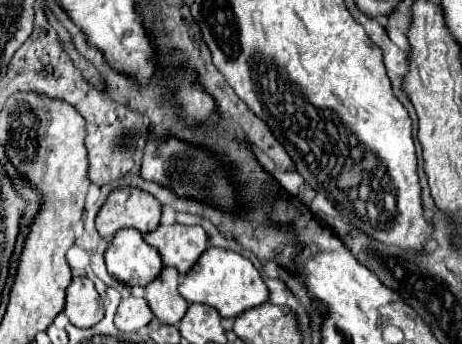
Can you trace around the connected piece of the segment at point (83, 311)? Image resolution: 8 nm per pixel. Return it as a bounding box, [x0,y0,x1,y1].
[64,277,104,327]

